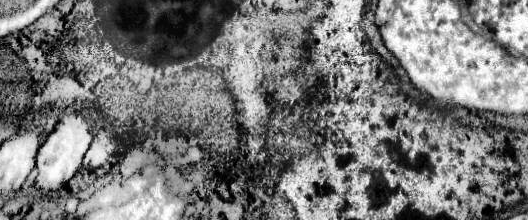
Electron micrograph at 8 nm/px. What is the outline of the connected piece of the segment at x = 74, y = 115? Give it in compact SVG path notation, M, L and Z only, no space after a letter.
M82 108L82 110L76 110L76 112L70 112L70 114L64 114L54 130L48 134L48 138L44 140L44 144L40 146L38 150L38 156L36 156L36 166L38 166L38 176L36 176L36 184L40 190L56 190L60 186L66 186L66 182L80 170L82 166L82 158L92 142L92 130L90 130L90 110L88 108Z

